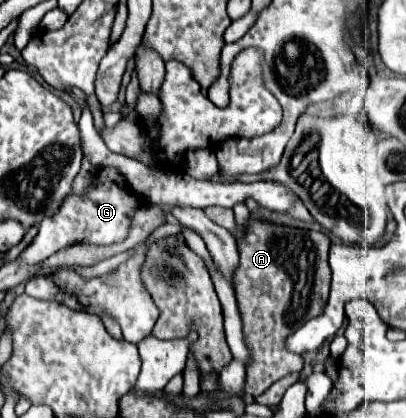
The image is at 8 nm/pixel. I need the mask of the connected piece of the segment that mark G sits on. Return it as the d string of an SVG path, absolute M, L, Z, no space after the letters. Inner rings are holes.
M102 168L98 170L92 190L84 198L78 198L72 194L68 200L64 200L64 204L60 206L60 212L56 212L52 220L44 220L44 224L40 224L36 238L20 254L20 260L24 264L38 264L50 254L54 254L56 250L74 242L92 242L92 244L120 242L126 238L130 218L138 210L138 206L140 206L140 200L126 186L126 180L114 168Z

